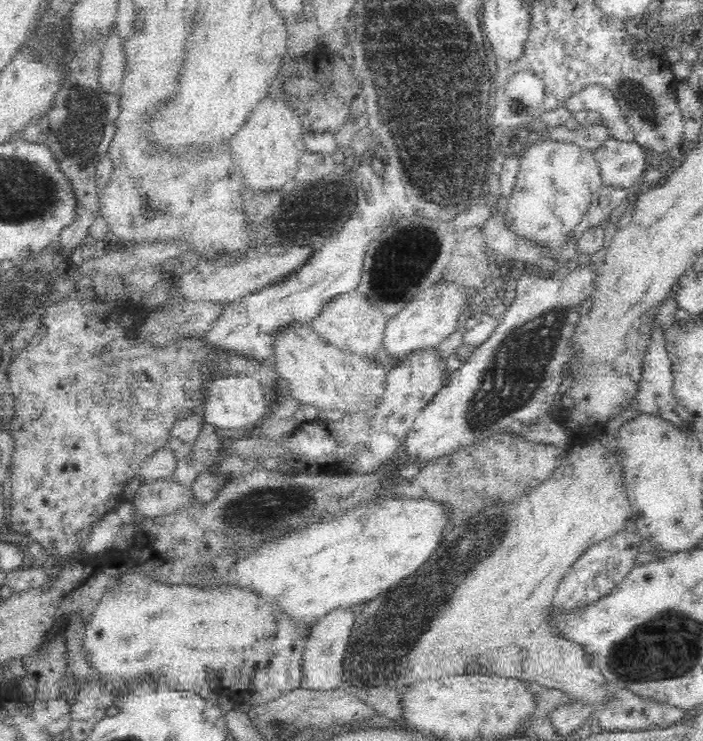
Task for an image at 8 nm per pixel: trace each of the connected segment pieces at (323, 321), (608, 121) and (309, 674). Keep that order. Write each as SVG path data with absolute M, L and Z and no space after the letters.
M354 289L332 300L310 325L312 331L318 334L323 341L330 343L332 347L338 347L344 352L352 352L363 357L370 356L381 360L383 359L384 332L386 332L388 320L389 317L378 310L378 307L374 306L367 296Z
M591 85L580 90L578 94L567 100L563 108L569 114L584 110L598 112L609 136L614 137L616 141L634 141L635 133L627 124L625 116L620 113L614 94L604 86Z
M334 610L310 627L305 644L300 688L306 690L334 690L344 685L343 661L355 620L350 610Z

